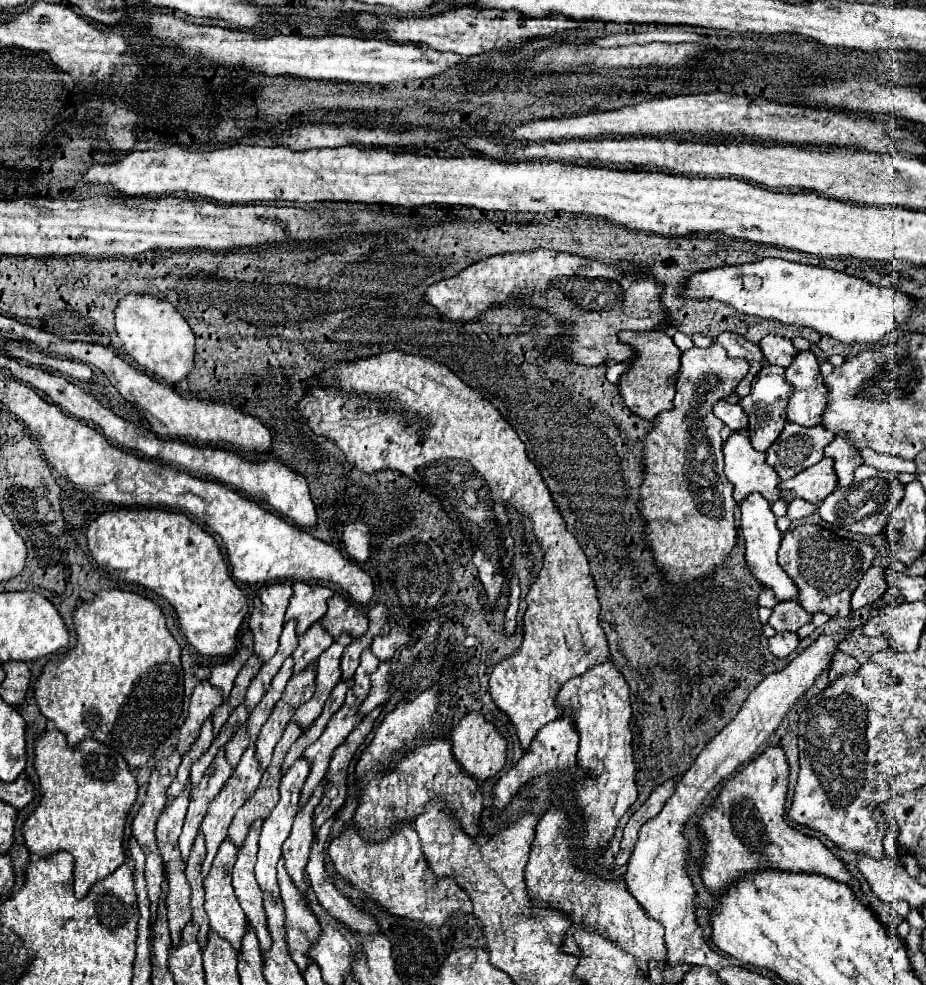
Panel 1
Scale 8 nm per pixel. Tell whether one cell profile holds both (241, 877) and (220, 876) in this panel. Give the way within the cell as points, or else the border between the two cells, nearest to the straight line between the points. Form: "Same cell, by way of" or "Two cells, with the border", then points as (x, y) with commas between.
Two cells, with the border (239, 846), (236, 862), (233, 864), (231, 884), (236, 894), (237, 902), (240, 904), (241, 910), (244, 910), (247, 924)

